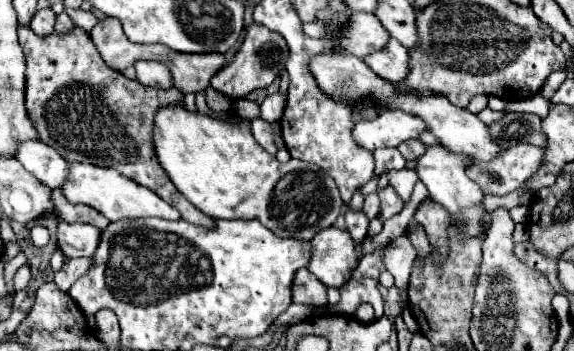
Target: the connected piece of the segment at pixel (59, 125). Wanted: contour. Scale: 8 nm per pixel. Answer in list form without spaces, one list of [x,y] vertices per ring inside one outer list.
[[[29,26],[19,28],[19,38],[21,38],[21,48],[27,58],[27,94],[25,94],[25,104],[29,110],[31,120],[35,122],[35,128],[39,130],[41,140],[47,146],[53,146],[67,162],[87,162],[103,168],[115,168],[129,180],[147,186],[155,194],[159,194],[165,202],[175,206],[181,212],[181,218],[203,228],[213,228],[215,222],[213,218],[205,216],[201,210],[197,210],[169,180],[167,172],[157,160],[155,146],[153,146],[153,118],[159,110],[169,108],[169,106],[179,106],[185,108],[185,98],[179,94],[179,90],[169,88],[169,90],[157,90],[157,88],[147,88],[139,84],[137,80],[125,78],[121,72],[111,70],[99,52],[95,50],[95,44],[91,42],[89,34],[85,34],[79,26],[75,26],[67,36],[37,36]]]

